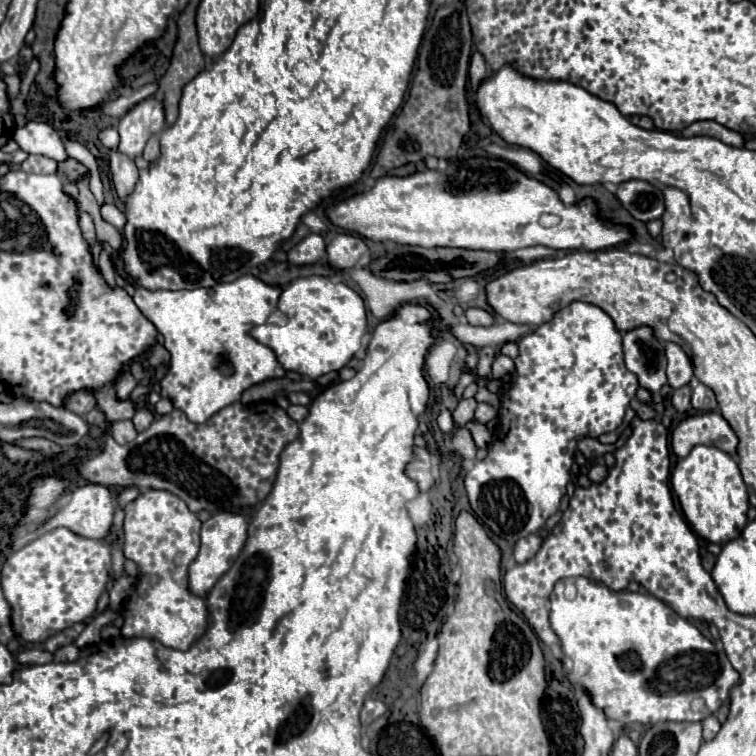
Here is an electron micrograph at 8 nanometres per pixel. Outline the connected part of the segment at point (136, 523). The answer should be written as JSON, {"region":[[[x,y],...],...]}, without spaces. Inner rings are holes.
{"region":[[[149,490],[141,494],[135,502],[129,502],[125,506],[125,558],[131,558],[139,566],[139,580],[133,596],[129,598],[125,612],[123,612],[123,626],[121,634],[125,638],[149,638],[157,640],[167,648],[173,650],[187,650],[207,628],[209,624],[209,614],[203,598],[197,598],[189,594],[187,588],[187,568],[189,562],[197,556],[199,550],[199,530],[201,522],[197,514],[193,514],[181,498],[175,494],[169,494],[165,490]]]}

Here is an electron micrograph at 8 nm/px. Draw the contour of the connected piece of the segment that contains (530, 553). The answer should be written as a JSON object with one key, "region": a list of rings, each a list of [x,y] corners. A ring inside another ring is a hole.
{"region":[[[531,534],[529,538],[521,538],[517,544],[515,544],[515,552],[513,552],[513,558],[517,564],[525,564],[527,560],[531,560],[537,550],[541,548],[541,542],[543,538],[539,534]]]}

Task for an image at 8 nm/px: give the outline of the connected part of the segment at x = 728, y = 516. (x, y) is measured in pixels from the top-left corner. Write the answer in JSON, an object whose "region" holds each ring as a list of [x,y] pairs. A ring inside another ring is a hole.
{"region":[[[695,446],[671,473],[672,493],[679,500],[691,530],[713,544],[725,544],[737,538],[748,522],[749,498],[733,456],[715,446]]]}

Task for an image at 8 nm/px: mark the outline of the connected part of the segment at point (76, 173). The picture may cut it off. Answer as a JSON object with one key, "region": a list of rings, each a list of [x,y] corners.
{"region":[[[67,160],[67,162],[59,164],[59,168],[69,180],[83,180],[81,172],[85,172],[85,166],[81,166],[77,160]]]}

